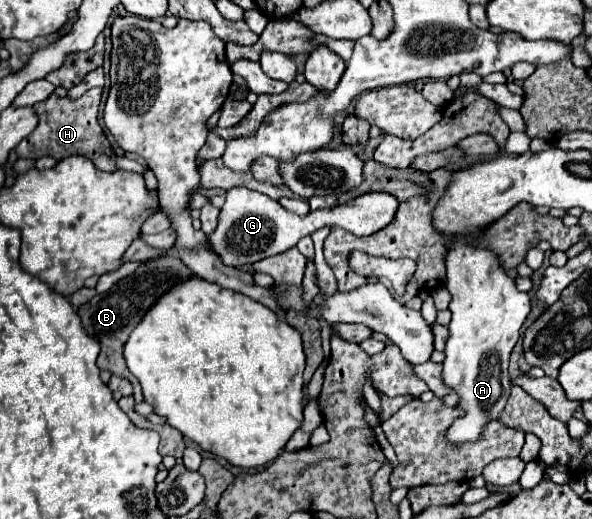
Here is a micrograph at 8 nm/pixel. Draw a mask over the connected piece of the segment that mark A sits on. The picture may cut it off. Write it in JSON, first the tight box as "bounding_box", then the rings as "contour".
{"bounding_box":[441,243,531,445],"contour":[[[455,243],[447,251],[445,263],[447,289],[451,293],[449,311],[453,313],[453,319],[443,351],[441,381],[459,395],[457,409],[463,411],[463,415],[445,429],[445,441],[449,445],[463,445],[467,441],[479,441],[487,423],[499,419],[505,409],[511,389],[511,379],[507,375],[509,355],[519,341],[521,325],[531,311],[531,297],[529,293],[515,289],[513,279],[505,275],[491,251]]]}

